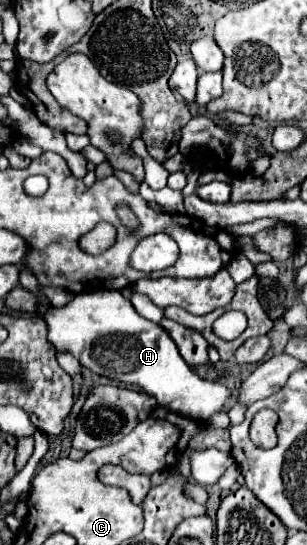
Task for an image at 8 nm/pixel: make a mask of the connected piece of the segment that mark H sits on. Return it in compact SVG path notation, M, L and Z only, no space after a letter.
M101 288L95 292L81 292L63 308L51 306L45 312L45 322L49 326L49 340L57 350L69 350L81 366L99 376L137 384L143 392L157 398L157 406L187 418L209 420L213 414L227 410L235 398L227 386L193 374L167 330L139 316L119 290Z

